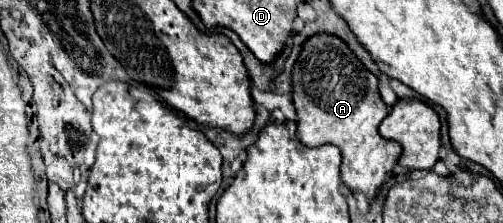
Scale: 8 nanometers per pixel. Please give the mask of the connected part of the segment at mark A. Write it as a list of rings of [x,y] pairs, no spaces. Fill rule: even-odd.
[[[314,35],[304,43],[304,49],[292,71],[292,101],[298,113],[298,139],[306,147],[336,145],[342,153],[342,183],[352,189],[352,193],[364,193],[366,199],[374,199],[388,175],[392,175],[394,165],[400,159],[400,143],[380,139],[378,125],[388,115],[388,109],[378,93],[378,79],[362,67],[362,63],[352,55],[348,45],[334,35]]]

